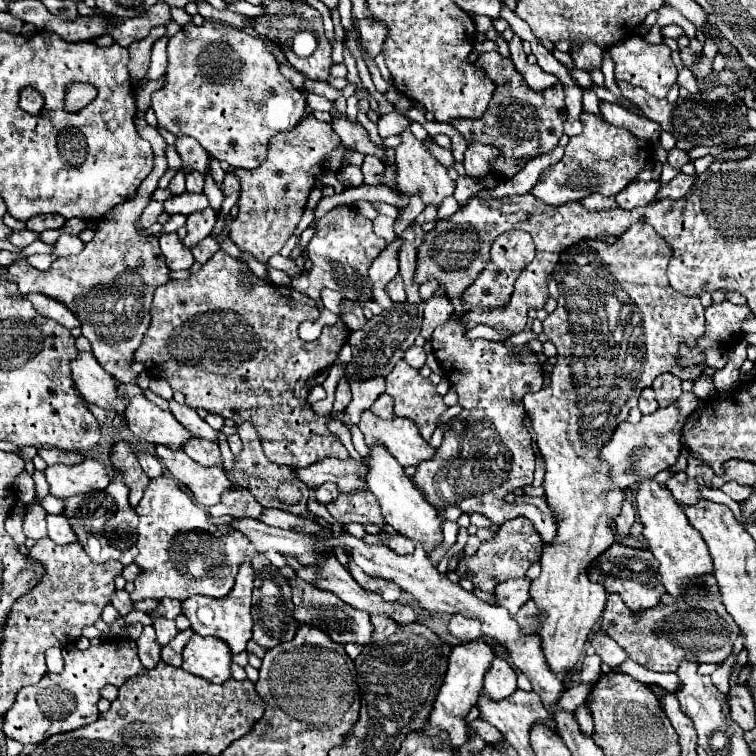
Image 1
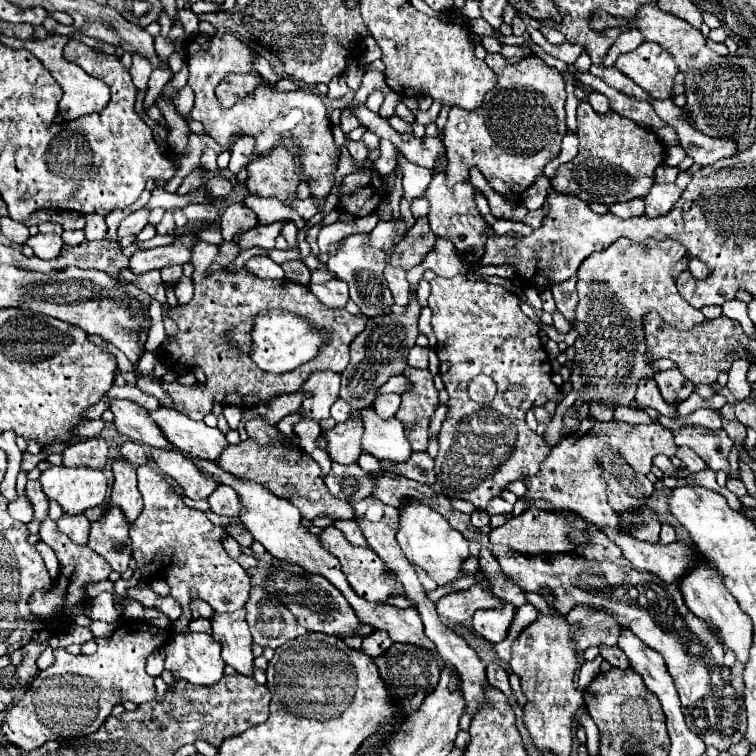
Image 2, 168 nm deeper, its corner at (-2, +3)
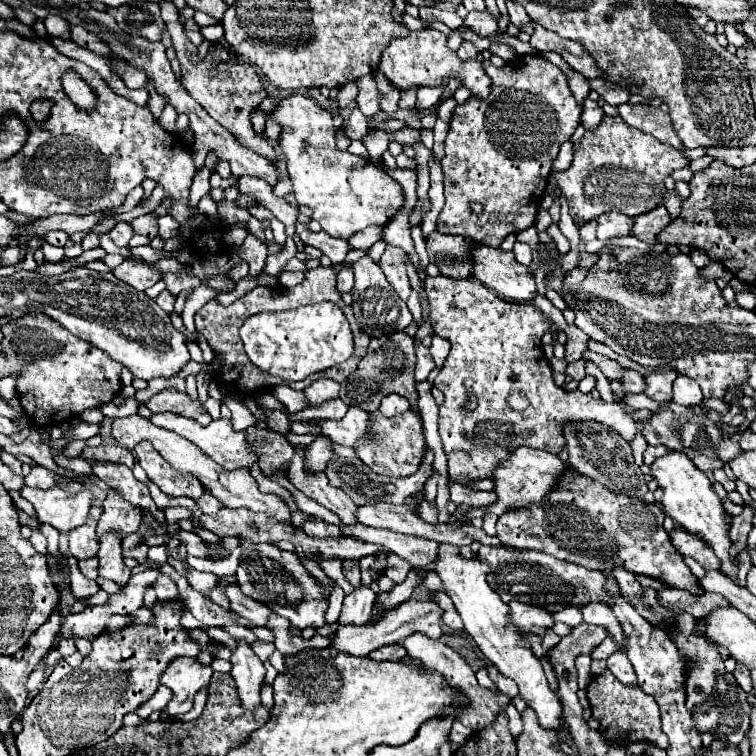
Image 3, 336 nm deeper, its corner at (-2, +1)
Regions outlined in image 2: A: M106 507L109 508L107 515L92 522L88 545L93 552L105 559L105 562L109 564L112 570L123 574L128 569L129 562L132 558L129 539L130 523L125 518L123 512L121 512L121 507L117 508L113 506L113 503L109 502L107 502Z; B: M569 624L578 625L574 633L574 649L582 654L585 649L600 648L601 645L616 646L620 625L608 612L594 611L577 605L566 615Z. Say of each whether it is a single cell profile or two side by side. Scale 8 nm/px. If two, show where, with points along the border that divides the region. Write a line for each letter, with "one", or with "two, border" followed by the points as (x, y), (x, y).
A: one
B: one

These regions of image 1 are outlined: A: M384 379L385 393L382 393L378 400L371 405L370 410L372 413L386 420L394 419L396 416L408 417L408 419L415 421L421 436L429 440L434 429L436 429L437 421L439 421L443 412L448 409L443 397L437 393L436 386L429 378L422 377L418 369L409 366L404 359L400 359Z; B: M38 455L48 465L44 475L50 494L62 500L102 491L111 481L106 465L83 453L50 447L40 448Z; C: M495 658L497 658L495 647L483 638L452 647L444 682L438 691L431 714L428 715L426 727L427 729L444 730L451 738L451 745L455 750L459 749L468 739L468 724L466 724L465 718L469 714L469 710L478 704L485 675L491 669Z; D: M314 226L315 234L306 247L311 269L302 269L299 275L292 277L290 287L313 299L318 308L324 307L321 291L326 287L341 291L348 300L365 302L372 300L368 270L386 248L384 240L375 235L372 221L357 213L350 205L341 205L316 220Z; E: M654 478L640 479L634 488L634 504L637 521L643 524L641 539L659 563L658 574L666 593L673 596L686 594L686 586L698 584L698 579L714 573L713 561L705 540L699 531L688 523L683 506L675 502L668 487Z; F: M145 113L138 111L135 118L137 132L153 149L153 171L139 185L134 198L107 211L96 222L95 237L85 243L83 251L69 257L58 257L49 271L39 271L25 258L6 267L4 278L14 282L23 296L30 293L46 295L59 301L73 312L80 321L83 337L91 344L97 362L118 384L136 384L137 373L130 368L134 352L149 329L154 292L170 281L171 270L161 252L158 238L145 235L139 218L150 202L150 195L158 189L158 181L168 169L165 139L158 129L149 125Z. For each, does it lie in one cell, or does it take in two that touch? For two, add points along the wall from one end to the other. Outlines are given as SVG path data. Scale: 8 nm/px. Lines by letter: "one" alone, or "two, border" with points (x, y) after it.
A: two, border (385, 394), (392, 399), (392, 410), (395, 416)
B: two, border (83, 457), (75, 464), (55, 463), (48, 466)
C: one
D: one
E: one
F: one

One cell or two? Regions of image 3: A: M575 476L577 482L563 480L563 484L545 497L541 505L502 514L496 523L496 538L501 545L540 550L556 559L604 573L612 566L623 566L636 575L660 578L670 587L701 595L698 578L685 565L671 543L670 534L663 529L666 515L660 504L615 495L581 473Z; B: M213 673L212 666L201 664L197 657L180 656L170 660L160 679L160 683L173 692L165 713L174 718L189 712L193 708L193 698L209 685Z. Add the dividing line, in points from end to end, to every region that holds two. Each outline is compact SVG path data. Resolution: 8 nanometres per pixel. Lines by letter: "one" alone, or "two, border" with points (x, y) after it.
A: one
B: one

